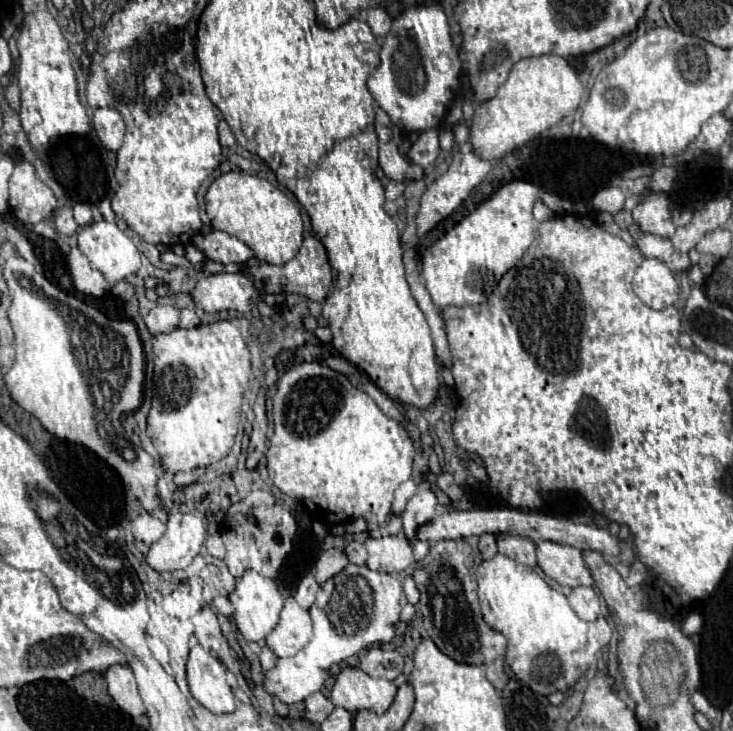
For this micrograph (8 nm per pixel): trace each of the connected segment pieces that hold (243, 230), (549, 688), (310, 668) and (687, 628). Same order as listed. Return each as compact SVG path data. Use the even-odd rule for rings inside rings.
M229 171L215 177L205 193L205 211L213 229L237 237L255 253L257 259L269 265L291 261L304 239L298 204L280 187L257 175Z
M497 553L493 559L483 561L477 567L477 581L479 581L477 595L485 623L493 627L497 633L507 637L505 663L511 667L511 671L521 683L525 683L539 695L551 695L555 691L565 693L569 687L573 687L577 679L587 671L587 667L595 661L601 647L605 647L611 641L611 627L603 615L599 615L595 621L579 619L577 613L569 607L567 597L549 587L533 567L521 565Z
M347 565L341 573L333 577L335 591L329 601L327 617L335 633L315 633L313 639L293 657L277 659L275 669L265 671L265 689L285 703L299 703L307 695L319 691L327 679L327 669L335 661L345 661L347 657L359 653L363 647L383 641L387 643L395 635L395 625L399 623L399 599L403 593L401 581L389 573L371 571L365 565ZM335 593L347 593L335 597ZM357 603L359 605L353 605ZM357 623L357 627L353 627Z
M689 613L687 619L685 619L683 625L681 625L681 631L683 631L687 637L691 637L691 635L695 635L695 633L701 631L701 625L703 625L701 615L699 615L699 613Z

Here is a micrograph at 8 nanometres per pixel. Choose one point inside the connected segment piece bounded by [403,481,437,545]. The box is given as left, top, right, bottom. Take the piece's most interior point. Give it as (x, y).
(420, 509)

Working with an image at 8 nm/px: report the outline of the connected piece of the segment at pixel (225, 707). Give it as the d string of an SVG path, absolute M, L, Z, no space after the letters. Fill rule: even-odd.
M195 645L187 661L187 681L193 697L213 713L233 713L235 695L225 681L225 665L201 645Z

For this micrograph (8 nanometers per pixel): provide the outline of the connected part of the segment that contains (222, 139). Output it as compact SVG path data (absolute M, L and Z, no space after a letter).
M223 119L219 121L219 143L221 143L221 147L225 147L225 149L229 149L229 147L235 145L235 137L233 137L229 125L227 125Z

